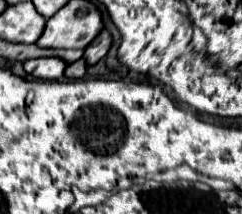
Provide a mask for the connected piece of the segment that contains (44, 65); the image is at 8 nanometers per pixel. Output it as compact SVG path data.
M37 58L37 60L27 60L23 68L27 74L39 80L61 80L67 64L61 62L59 58Z

